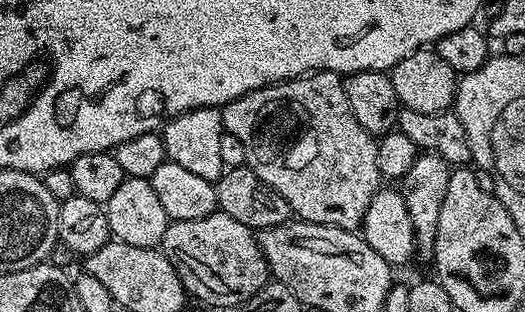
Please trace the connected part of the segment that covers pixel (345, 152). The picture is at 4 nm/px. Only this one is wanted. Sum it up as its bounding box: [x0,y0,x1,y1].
[221,70,381,231]

